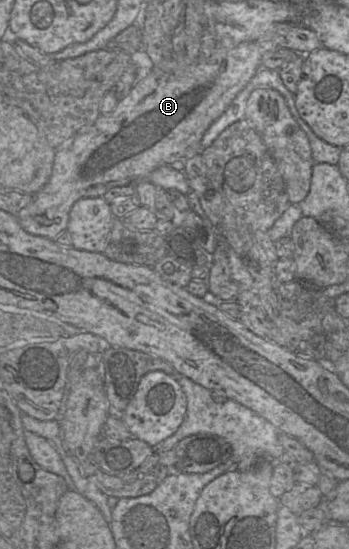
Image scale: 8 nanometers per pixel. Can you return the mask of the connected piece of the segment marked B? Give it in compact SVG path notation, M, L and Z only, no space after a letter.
M279 24L272 27L266 37L259 41L243 42L234 47L224 47L218 45L212 55L207 60L196 60L192 64L180 64L174 57L170 61L163 61L154 67L145 77L139 78L130 92L124 97L120 98L115 109L107 114L100 114L93 124L77 133L64 147L55 149L55 158L52 167L52 173L48 182L43 188L33 195L32 201L24 207L16 216L18 223L29 234L42 236L51 240L55 240L56 237L67 229L69 221L69 213L76 201L82 198L97 198L103 197L104 194L114 187L122 186L135 186L138 182L147 181L149 174L156 168L162 165L170 165L177 160L186 161L197 154L201 154L201 140L210 125L216 121L228 108L238 93L249 83L254 75L262 68L262 57L266 52L278 49L286 48L297 52L298 54L309 54L321 47L321 41L317 37L316 33L309 28L306 28L300 24Z

